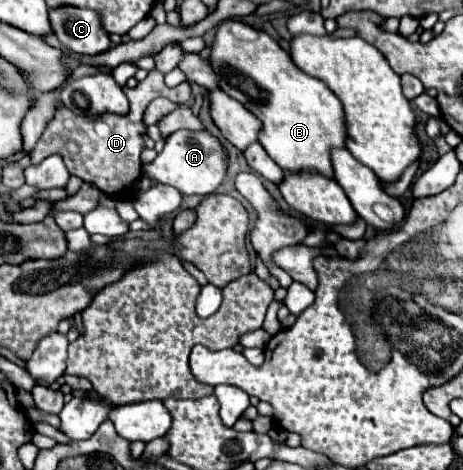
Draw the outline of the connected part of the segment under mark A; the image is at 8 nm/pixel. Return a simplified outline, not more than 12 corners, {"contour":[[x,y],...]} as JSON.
{"contour":[[180,129],[142,175],[212,195],[228,151],[210,131]]}

